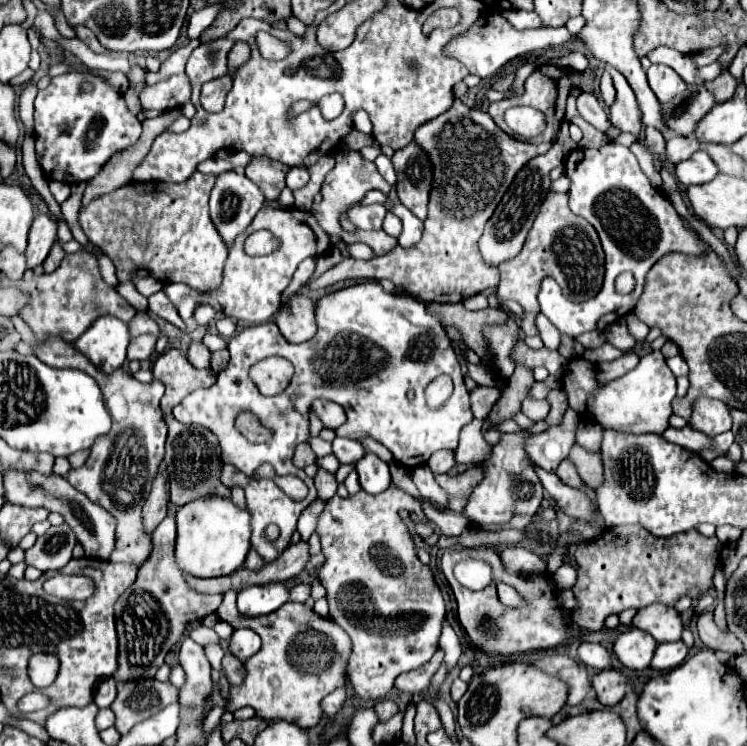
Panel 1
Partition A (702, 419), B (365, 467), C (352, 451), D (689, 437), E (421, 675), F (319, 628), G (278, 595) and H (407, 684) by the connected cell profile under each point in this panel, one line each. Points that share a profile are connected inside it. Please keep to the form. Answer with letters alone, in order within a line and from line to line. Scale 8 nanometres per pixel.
A
B
C
D
E H
F
G

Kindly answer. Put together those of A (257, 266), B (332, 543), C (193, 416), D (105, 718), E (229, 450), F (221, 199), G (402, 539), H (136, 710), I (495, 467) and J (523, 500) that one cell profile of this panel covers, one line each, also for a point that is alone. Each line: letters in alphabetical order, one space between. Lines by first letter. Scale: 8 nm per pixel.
A
B G
C E
D
F
H
I J

